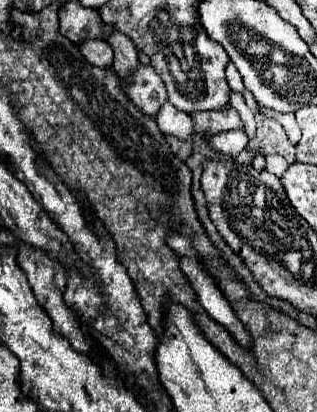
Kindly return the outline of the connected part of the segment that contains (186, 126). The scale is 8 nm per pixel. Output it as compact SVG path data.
M165 102L159 108L155 122L159 124L159 130L163 134L171 134L171 136L179 136L179 140L193 140L195 136L199 136L195 132L195 124L191 124L191 116L187 112L179 112L175 106Z

